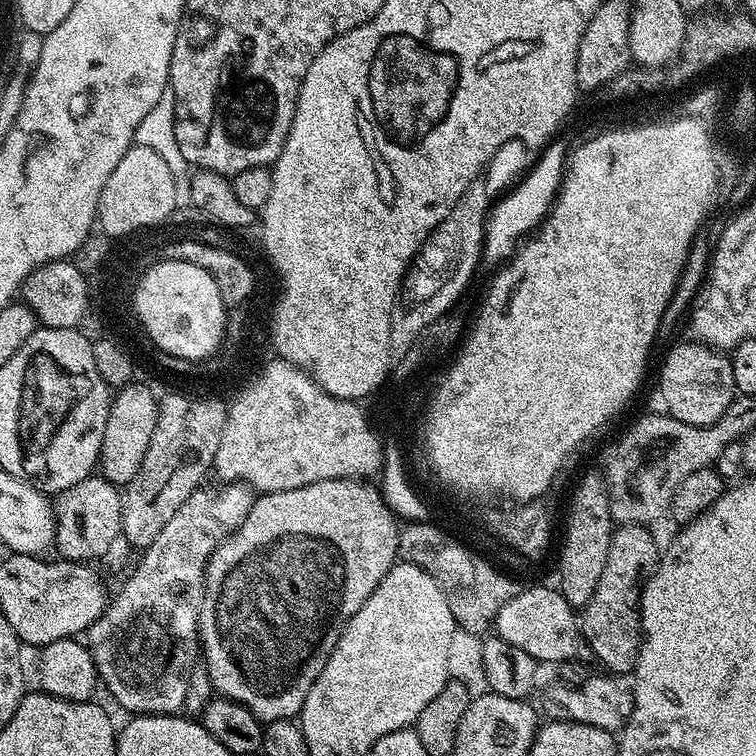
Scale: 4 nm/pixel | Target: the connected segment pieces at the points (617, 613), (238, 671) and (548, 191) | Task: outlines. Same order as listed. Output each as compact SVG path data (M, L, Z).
M621 524L613 531L602 578L598 578L590 602L584 604L578 616L584 643L612 674L631 673L640 653L640 592L662 555L661 545L656 545L655 538L648 532L651 531L643 524Z
M364 478L350 480L323 480L310 486L302 486L285 492L265 492L252 501L246 518L212 552L208 570L204 574L204 601L200 607L199 643L202 645L202 660L209 668L213 689L227 700L238 702L250 710L261 722L291 720L299 717L300 708L310 694L310 686L322 674L338 638L348 619L374 594L374 590L386 578L386 574L397 563L398 534L401 525L398 517L388 508L379 487Z
M558 141L545 145L537 162L535 159L521 180L489 209L484 224L484 247L481 255L484 266L497 267L504 259L511 257L517 247L516 242L537 223L538 226L551 211L564 177L568 157L568 146Z

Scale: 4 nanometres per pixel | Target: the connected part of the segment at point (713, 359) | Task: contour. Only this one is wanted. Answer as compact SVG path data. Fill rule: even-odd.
M691 342L692 344L676 344L664 356L664 365L660 368L660 396L664 399L667 415L673 416L678 422L686 422L690 426L710 426L714 422L718 422L718 418L722 418L722 414L726 414L726 406L730 406L730 402L735 400L738 393L736 383L734 382L734 370L732 369L732 361L723 351L715 348L709 348L707 344L699 342Z

